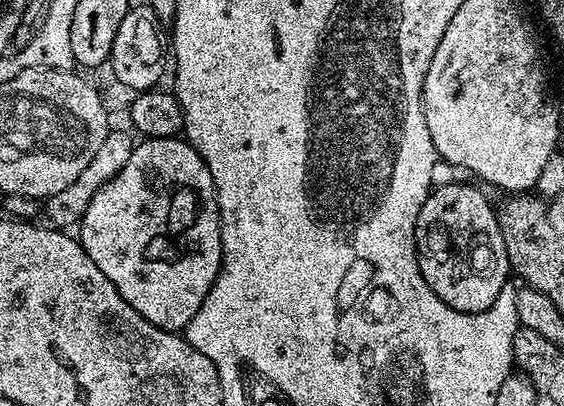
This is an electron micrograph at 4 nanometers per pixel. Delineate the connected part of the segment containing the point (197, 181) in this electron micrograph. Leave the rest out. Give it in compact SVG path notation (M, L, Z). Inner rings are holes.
M172 136L171 138L142 139L134 147L131 158L127 158L127 166L123 166L123 170L119 170L119 174L115 174L115 178L111 178L98 192L92 193L88 197L79 231L81 231L79 241L83 250L91 256L92 262L95 262L99 269L103 270L103 274L107 278L111 278L111 282L114 283L119 294L123 294L123 298L135 310L139 310L139 314L143 318L147 318L147 321L165 331L180 333L189 325L191 318L195 318L195 310L199 310L199 306L203 306L203 298L207 298L207 294L217 280L217 275L221 269L221 215L217 205L217 191L213 185L211 170L207 170L203 158L193 149L193 145L184 138Z

